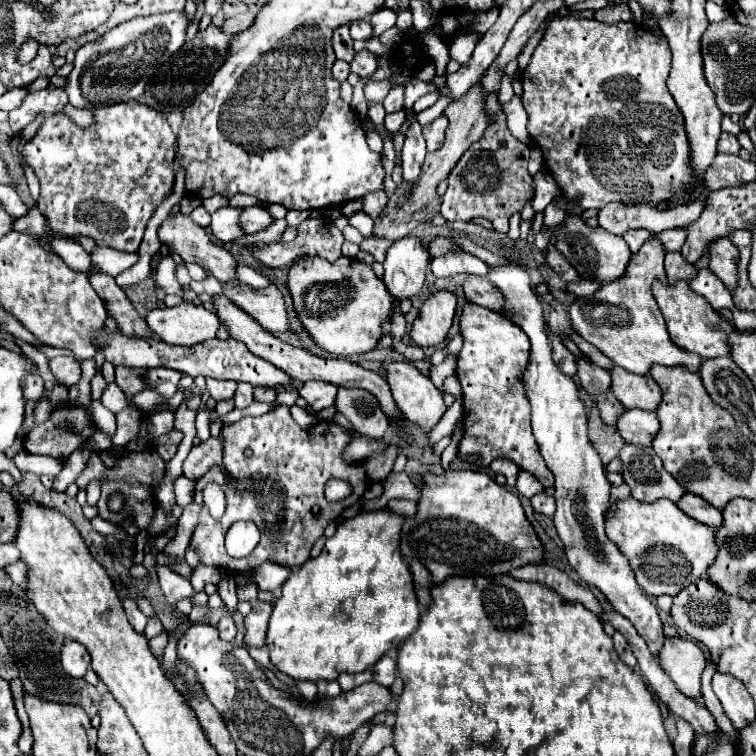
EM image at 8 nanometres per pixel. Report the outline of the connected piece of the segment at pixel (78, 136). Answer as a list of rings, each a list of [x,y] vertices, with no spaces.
[[[138,100],[96,108],[94,118],[94,128],[82,130],[64,112],[52,114],[40,126],[36,136],[24,144],[24,162],[40,180],[38,208],[46,216],[54,232],[86,234],[92,236],[98,246],[110,246],[122,252],[136,252],[154,210],[172,194],[176,136],[162,112]]]

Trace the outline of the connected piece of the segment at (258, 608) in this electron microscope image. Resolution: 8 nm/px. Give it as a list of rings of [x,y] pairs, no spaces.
[[[260,600],[252,602],[252,612],[244,618],[244,624],[246,624],[244,644],[256,646],[256,648],[262,648],[266,644],[266,624],[270,620],[270,608],[272,604],[266,604]]]

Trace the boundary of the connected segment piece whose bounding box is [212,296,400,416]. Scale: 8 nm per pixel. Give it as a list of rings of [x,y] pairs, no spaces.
[[[212,296],[212,304],[214,304],[216,314],[220,316],[222,326],[228,330],[230,338],[244,342],[246,348],[252,354],[256,354],[256,356],[268,360],[270,364],[278,366],[280,370],[284,370],[286,374],[290,374],[296,382],[304,384],[308,380],[324,380],[324,382],[330,382],[330,384],[336,384],[336,386],[344,386],[344,388],[364,388],[364,390],[372,392],[378,398],[382,410],[388,416],[400,416],[400,412],[396,410],[390,386],[388,386],[388,382],[380,374],[364,370],[362,366],[352,364],[352,362],[348,362],[344,358],[320,358],[320,356],[316,356],[316,354],[312,354],[308,350],[296,348],[292,344],[286,344],[286,342],[278,340],[274,334],[262,332],[262,328],[258,328],[258,324],[254,324],[254,320],[250,320],[250,316],[246,316],[246,312],[242,312],[240,308],[234,308],[234,304],[230,304],[230,300],[222,300],[222,296]]]

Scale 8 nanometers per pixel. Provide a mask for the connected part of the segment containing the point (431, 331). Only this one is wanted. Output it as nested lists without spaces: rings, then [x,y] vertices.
[[[438,290],[422,304],[418,318],[412,324],[410,340],[422,348],[444,342],[456,314],[456,296],[448,290]]]

